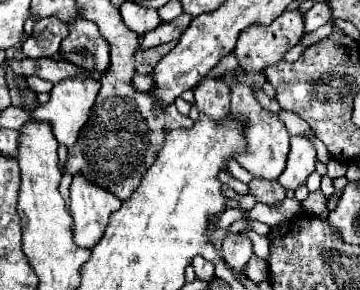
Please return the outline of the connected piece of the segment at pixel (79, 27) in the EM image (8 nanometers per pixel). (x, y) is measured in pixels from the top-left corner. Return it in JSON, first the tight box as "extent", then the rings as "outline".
{"extent":[59,20,111,72],"outline":[[[77,20],[69,24],[69,36],[61,42],[59,52],[65,60],[85,70],[105,72],[111,60],[107,40],[89,20]]]}

